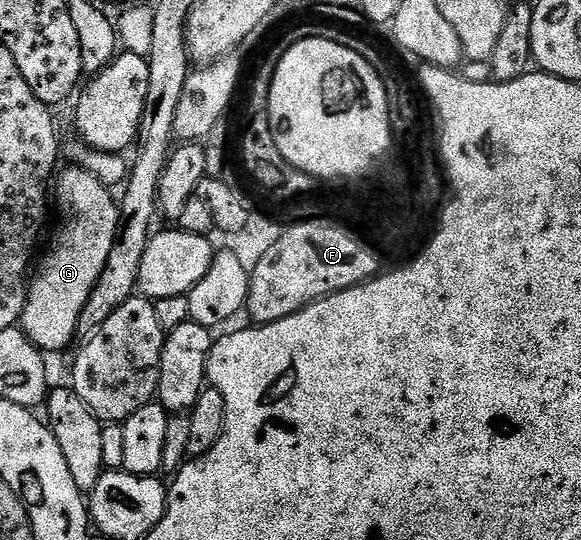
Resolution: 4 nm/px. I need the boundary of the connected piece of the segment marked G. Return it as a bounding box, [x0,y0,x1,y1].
[20,165,118,353]

